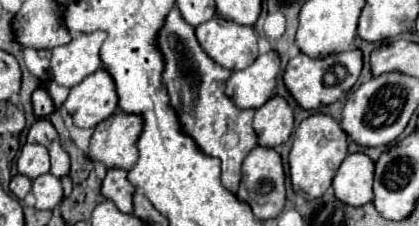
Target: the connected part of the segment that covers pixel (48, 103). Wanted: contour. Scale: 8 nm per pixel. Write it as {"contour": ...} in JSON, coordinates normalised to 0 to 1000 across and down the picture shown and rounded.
{"contour":[[[105,372],[91,398],[81,398],[81,416],[76,416],[76,469],[81,469],[86,522],[115,522],[134,487],[129,451],[124,451],[124,425],[115,416],[115,389]]]}

